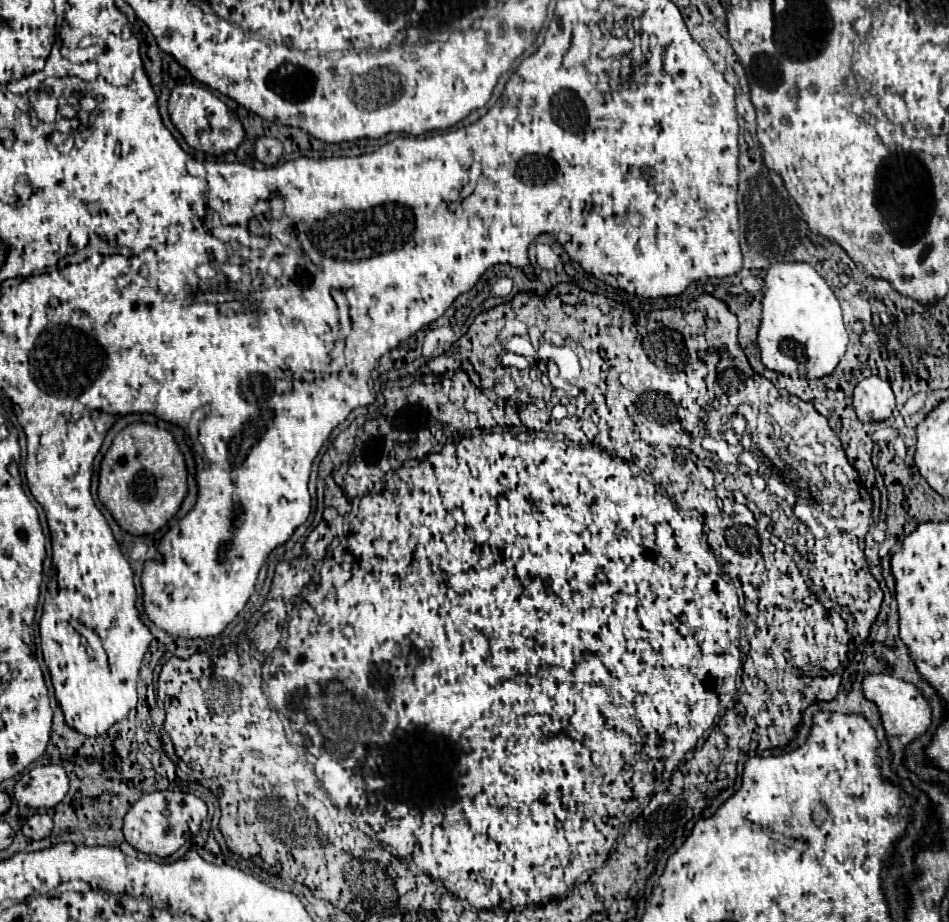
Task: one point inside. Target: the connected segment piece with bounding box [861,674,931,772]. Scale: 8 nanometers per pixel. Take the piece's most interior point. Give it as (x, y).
(904, 712)

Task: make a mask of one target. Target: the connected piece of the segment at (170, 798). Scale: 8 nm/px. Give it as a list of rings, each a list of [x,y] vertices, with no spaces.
[[[155,791],[141,796],[123,818],[125,840],[139,852],[171,856],[175,854],[185,840],[199,834],[201,822],[207,818],[207,806],[201,798],[193,794],[178,791]]]

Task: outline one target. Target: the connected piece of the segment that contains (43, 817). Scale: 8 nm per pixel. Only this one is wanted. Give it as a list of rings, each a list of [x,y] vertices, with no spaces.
[[[35,814],[23,824],[23,834],[29,840],[43,840],[51,834],[51,828],[53,828],[53,820],[47,814]]]

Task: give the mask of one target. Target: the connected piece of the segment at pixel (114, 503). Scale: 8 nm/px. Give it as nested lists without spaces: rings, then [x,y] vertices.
[[[147,422],[125,426],[103,456],[99,472],[99,498],[119,526],[135,536],[153,534],[177,514],[185,496],[187,468],[173,434]]]

